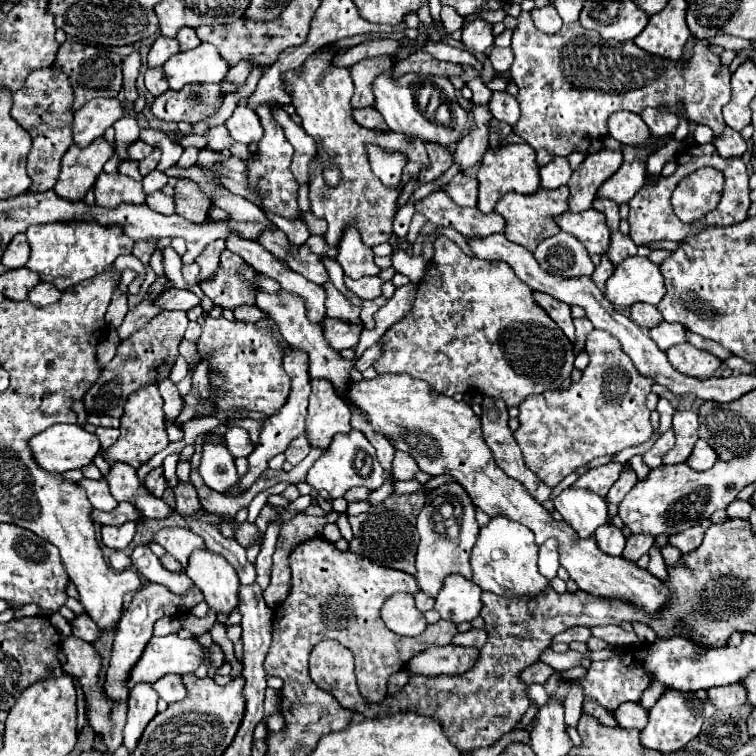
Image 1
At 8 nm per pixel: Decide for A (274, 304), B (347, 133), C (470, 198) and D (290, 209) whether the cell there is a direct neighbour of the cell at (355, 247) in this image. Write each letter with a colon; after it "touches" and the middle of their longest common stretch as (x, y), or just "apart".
A: apart
B: touches (360, 237)
C: apart
D: apart

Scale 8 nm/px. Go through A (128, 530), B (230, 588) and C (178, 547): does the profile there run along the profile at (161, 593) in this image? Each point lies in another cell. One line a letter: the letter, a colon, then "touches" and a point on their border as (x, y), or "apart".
A: apart
B: touches (200, 591)
C: apart

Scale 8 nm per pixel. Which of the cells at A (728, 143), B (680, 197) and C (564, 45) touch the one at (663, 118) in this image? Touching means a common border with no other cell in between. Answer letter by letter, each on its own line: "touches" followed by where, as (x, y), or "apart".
A: apart
B: apart
C: touches (659, 106)

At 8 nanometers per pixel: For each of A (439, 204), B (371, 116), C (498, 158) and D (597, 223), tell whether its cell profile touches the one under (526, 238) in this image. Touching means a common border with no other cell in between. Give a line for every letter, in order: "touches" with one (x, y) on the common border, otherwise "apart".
A: touches (503, 218)
B: apart
C: touches (515, 192)
D: touches (555, 219)

